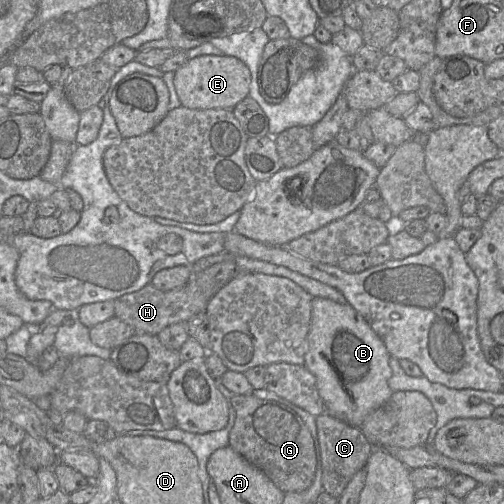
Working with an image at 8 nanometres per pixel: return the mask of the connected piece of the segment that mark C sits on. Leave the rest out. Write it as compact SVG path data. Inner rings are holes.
M327 413L316 417L316 426L322 457L323 491L338 499L354 475L366 466L375 448L359 428L350 426Z

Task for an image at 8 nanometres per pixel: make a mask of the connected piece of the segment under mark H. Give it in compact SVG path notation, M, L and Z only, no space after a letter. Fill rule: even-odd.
M229 259L199 272L194 272L187 283L170 291L161 291L152 284L147 284L136 292L115 299L113 301L114 317L130 325L135 334L158 335L167 326L186 323L194 315L205 312L211 297L237 272L235 260Z

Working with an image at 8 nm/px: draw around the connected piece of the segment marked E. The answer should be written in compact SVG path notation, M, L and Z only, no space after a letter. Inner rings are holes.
M200 55L175 71L174 86L183 107L190 109L233 109L249 95L251 73L234 56Z

